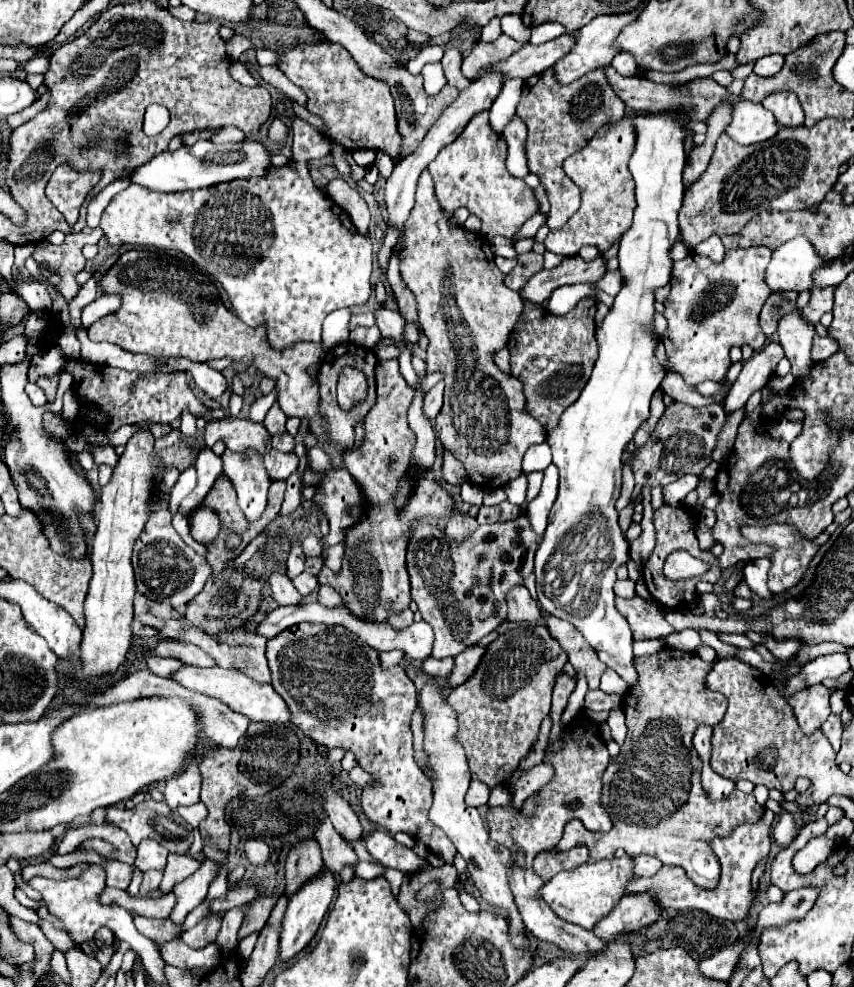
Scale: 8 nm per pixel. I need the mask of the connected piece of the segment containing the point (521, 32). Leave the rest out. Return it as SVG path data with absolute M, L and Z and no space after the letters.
M504 15L502 17L502 33L520 41L520 43L526 43L530 39L530 29L524 27L520 15Z

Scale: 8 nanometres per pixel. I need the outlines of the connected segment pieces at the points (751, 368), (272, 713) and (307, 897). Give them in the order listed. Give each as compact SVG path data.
M768 343L762 351L754 353L754 357L744 363L742 373L734 381L730 393L726 395L724 411L730 415L736 409L744 407L746 401L750 399L750 395L768 383L768 379L772 377L774 369L782 357L784 357L784 351L782 351L780 343Z
M182 665L178 671L174 671L170 675L170 679L178 681L182 687L186 687L190 691L198 691L198 693L204 693L208 697L222 701L232 711L246 715L250 721L264 721L268 725L290 725L288 707L284 705L282 697L274 691L272 685L256 685L252 679L248 679L240 673L228 673L228 669L222 669L222 667L198 669L198 667Z
M322 873L316 881L308 881L308 885L304 885L304 889L300 889L300 893L296 893L284 913L284 921L282 921L282 931L280 931L280 949L278 949L278 959L282 963L286 963L288 959L292 959L296 953L300 953L316 935L324 913L330 907L330 901L334 897L336 891L336 881L330 873Z

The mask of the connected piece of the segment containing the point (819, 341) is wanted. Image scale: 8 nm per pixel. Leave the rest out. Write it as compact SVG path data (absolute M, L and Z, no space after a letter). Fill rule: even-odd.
M814 337L812 339L812 359L816 363L828 359L830 355L834 355L838 351L838 343L832 337Z

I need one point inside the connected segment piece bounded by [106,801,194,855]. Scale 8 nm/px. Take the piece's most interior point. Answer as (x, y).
(150, 820)

